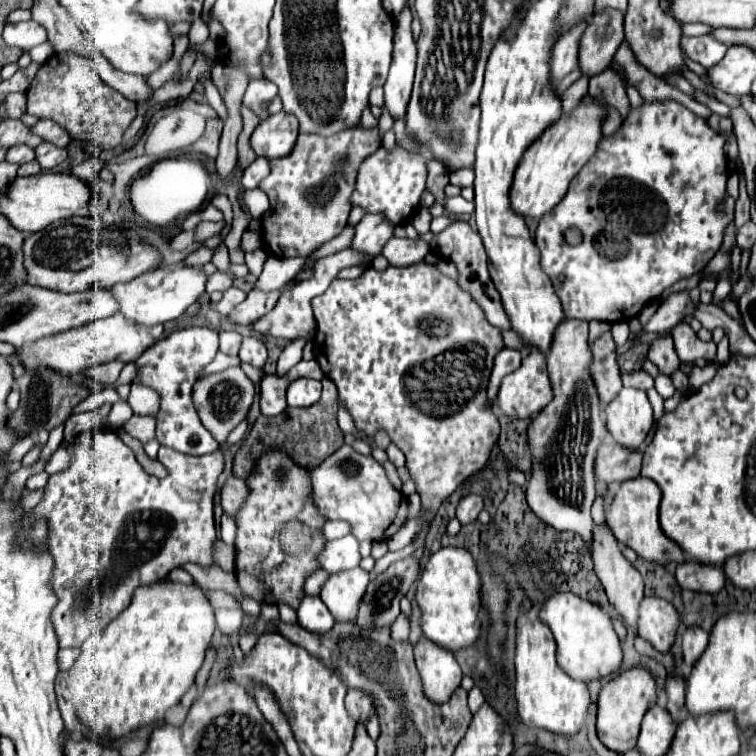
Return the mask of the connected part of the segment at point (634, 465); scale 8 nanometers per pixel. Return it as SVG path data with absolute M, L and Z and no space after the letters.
M608 440L596 452L596 482L600 486L620 484L624 480L640 476L642 452L626 450L616 442Z

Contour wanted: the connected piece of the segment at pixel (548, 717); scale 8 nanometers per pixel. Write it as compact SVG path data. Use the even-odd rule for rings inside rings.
M532 606L516 620L516 700L518 714L528 726L560 734L576 734L586 720L590 696L584 682L570 678L556 662L556 642L540 622L540 606Z

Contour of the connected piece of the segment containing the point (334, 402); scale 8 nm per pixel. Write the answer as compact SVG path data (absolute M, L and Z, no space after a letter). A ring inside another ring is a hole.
M324 378L326 382L326 394L316 402L316 406L310 408L286 408L282 414L274 418L260 416L256 424L252 426L250 434L244 438L242 446L238 448L234 456L234 474L242 480L252 472L256 458L260 458L262 450L268 450L268 446L278 446L286 454L290 454L300 466L318 466L324 458L328 458L332 452L336 452L344 444L344 432L338 428L338 390L336 384L330 378Z

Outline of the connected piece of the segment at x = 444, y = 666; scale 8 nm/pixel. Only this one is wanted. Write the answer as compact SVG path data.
M422 636L414 646L414 658L424 682L426 696L438 704L448 702L462 680L462 670L454 654Z

